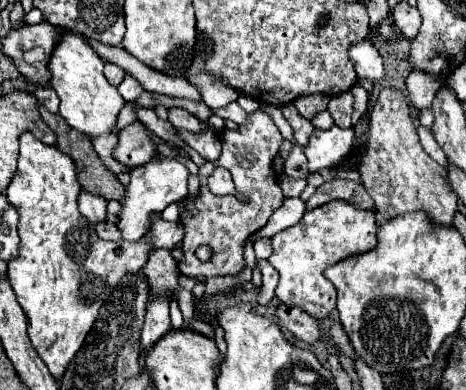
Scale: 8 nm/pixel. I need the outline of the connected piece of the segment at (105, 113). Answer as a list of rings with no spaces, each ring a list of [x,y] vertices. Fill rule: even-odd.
[[[64,32],[58,48],[54,50],[54,56],[50,58],[50,72],[50,86],[60,98],[60,116],[64,116],[64,120],[72,128],[90,138],[116,132],[116,120],[118,112],[124,108],[124,100],[118,94],[118,88],[104,78],[102,60],[82,36],[74,32]]]

